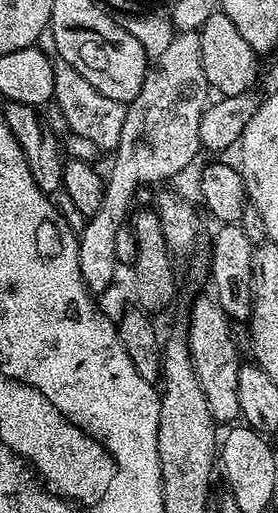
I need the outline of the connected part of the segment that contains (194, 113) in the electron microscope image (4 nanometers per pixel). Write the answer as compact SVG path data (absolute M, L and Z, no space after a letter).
M181 32L173 35L169 48L158 57L154 63L149 67L148 72L144 75L142 82L142 90L138 90L138 94L127 105L128 113L126 114L126 122L122 122L122 138L118 138L118 146L114 149L114 156L116 156L116 169L112 173L107 173L106 183L104 185L104 201L102 202L102 210L98 210L98 214L87 217L83 221L84 229L81 227L78 232L78 239L80 245L78 246L78 266L82 270L82 282L88 287L89 293L97 294L96 292L104 292L112 284L112 279L116 276L118 265L116 262L116 255L114 254L114 238L118 234L118 230L125 227L129 223L130 213L133 211L134 197L141 190L147 189L148 184L160 184L163 180L168 180L171 176L176 176L179 172L184 171L188 164L195 158L196 154L202 150L200 143L200 126L201 118L204 117L204 111L210 102L210 89L206 82L206 74L203 73L202 67L202 52L200 35L197 32Z

